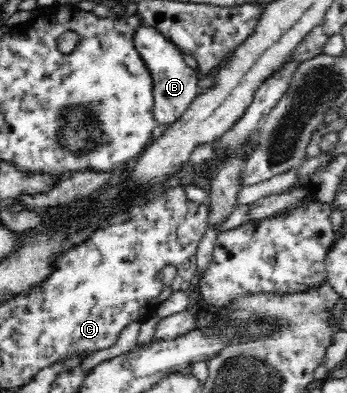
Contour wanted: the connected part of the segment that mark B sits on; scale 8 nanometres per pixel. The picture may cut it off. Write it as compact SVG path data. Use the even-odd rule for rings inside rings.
M139 27L137 32L139 53L150 68L154 80L154 117L159 125L170 127L194 102L197 93L198 71L183 61L183 52L174 41L153 27Z

